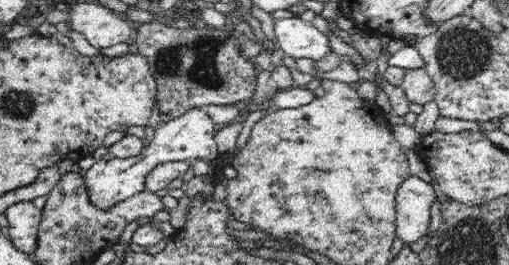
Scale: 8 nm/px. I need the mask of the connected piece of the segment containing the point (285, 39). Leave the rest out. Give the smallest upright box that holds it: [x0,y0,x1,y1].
[274,16,332,62]

